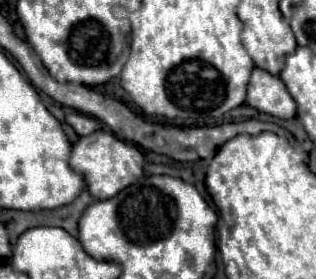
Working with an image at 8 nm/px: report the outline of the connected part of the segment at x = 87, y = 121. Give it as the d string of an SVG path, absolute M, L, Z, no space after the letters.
M70 112L70 114L66 116L66 120L68 120L68 124L76 130L78 136L88 136L88 134L92 134L92 132L96 132L96 130L100 128L98 120L90 118L90 116L86 116L86 114L78 114L78 112Z

